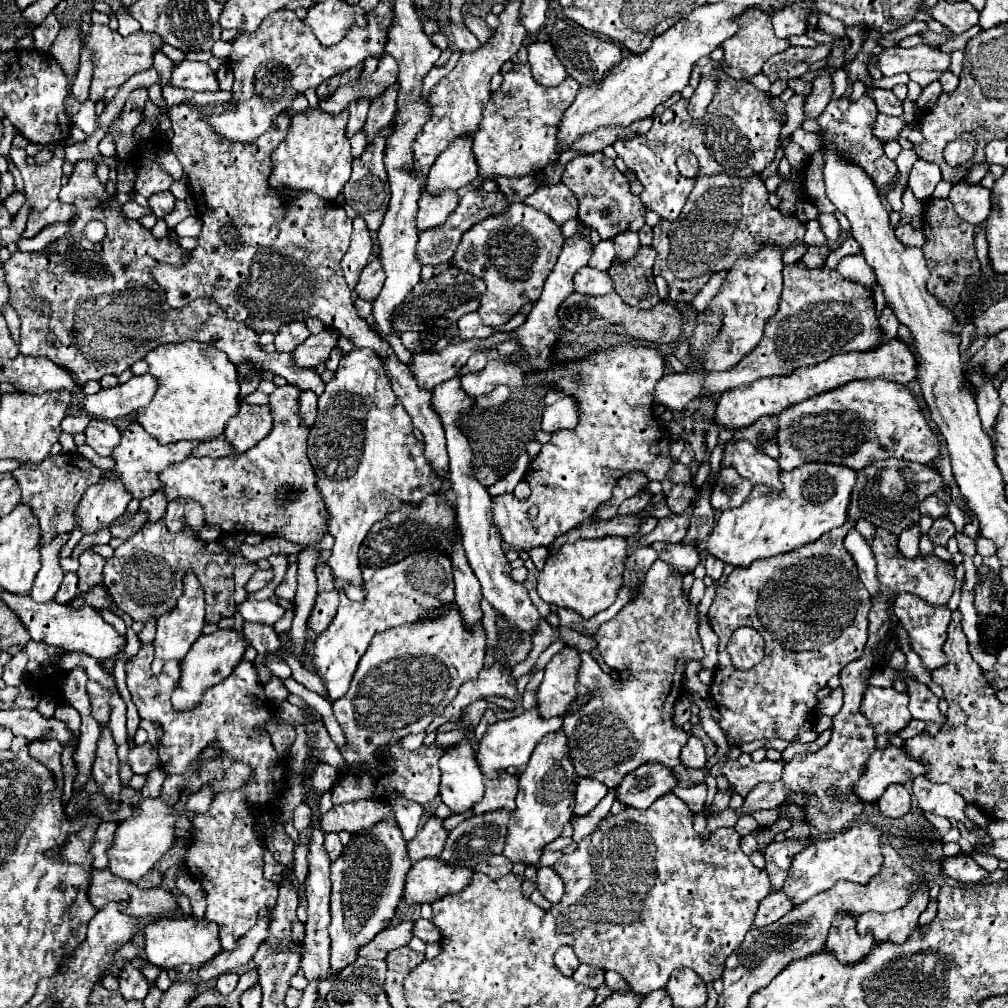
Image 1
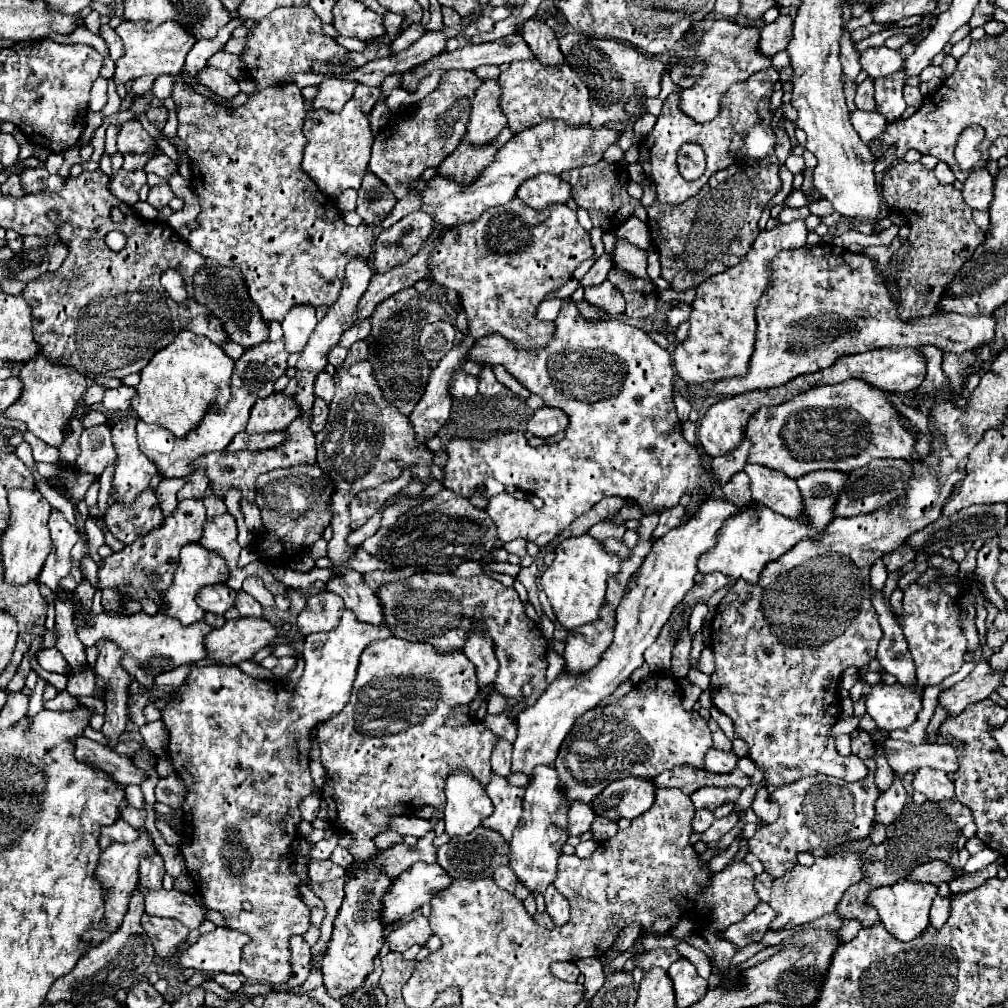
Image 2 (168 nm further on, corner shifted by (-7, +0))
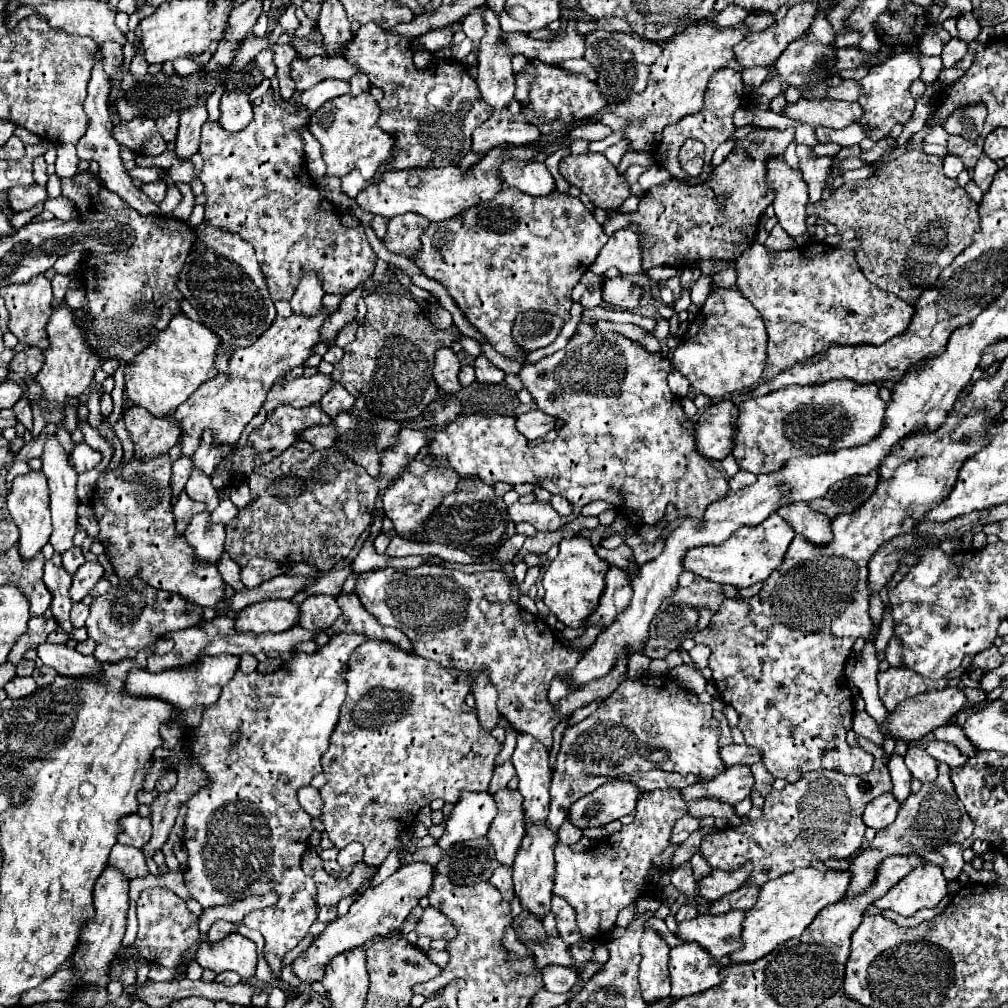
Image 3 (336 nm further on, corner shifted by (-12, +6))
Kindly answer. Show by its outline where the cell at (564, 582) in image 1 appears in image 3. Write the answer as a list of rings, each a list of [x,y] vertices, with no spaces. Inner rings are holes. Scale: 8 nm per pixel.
[[[573,536],[559,544],[559,556],[551,562],[547,572],[543,574],[543,588],[545,588],[545,604],[569,628],[583,628],[585,620],[593,614],[599,604],[599,596],[605,588],[605,574],[607,562],[595,554],[595,548],[587,538]]]

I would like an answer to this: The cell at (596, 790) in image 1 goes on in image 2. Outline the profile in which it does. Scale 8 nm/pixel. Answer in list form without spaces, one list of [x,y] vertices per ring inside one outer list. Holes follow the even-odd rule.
[[[574,800],[568,812],[568,832],[574,836],[580,836],[582,832],[590,830],[590,824],[594,820],[594,804],[592,802],[582,802]]]

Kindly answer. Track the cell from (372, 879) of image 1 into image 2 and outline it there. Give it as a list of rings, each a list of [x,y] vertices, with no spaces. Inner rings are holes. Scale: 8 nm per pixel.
[[[354,860],[350,866],[354,866],[358,862],[358,876],[350,876],[350,880],[346,880],[346,900],[342,902],[342,908],[338,910],[338,916],[334,920],[334,932],[332,932],[332,940],[328,944],[328,950],[322,958],[322,974],[324,974],[324,986],[330,992],[330,996],[334,998],[342,998],[350,992],[354,992],[358,986],[362,986],[364,978],[374,970],[374,958],[380,952],[380,948],[384,946],[386,938],[384,938],[384,924],[382,924],[382,896],[388,892],[390,884],[394,880],[390,880],[390,876],[386,876],[382,872],[382,868],[378,868],[378,864],[366,864],[364,860]]]

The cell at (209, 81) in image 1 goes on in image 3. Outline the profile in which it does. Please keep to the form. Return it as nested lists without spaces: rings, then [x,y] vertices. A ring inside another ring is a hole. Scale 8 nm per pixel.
[[[229,92],[221,96],[221,116],[219,124],[225,130],[239,132],[247,128],[253,118],[253,106],[249,104],[249,96],[245,92]]]

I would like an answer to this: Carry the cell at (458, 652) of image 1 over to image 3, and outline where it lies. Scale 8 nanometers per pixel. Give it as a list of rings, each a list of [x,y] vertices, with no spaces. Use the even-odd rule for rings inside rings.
[[[367,640],[353,650],[347,662],[345,682],[347,698],[341,706],[329,748],[321,758],[327,776],[327,784],[321,788],[325,800],[321,822],[337,848],[359,842],[365,848],[365,862],[379,866],[391,850],[405,846],[399,834],[413,824],[423,806],[435,798],[455,804],[463,790],[487,792],[493,776],[493,760],[501,746],[489,732],[481,730],[475,710],[465,706],[471,682],[461,670],[443,668],[437,662],[399,650],[389,642]]]

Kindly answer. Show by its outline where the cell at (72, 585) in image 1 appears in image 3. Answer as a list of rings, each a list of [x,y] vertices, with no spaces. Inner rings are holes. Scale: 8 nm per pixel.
[[[73,546],[71,550],[67,550],[67,554],[63,554],[63,566],[69,574],[75,574],[83,562],[85,562],[85,558],[83,558],[83,550],[79,546]]]

